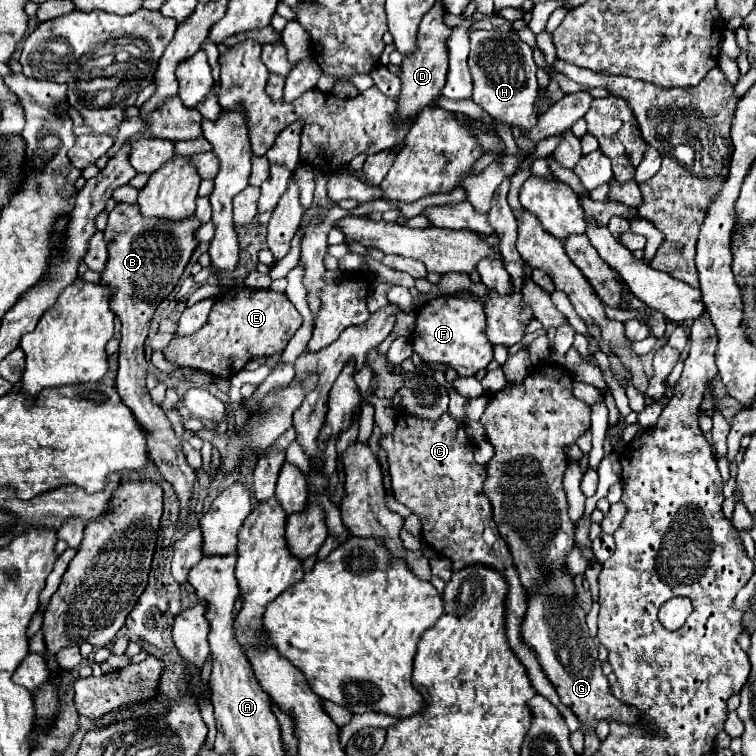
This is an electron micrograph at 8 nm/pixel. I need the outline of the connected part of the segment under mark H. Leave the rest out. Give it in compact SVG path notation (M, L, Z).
M476 30L470 32L470 72L474 80L472 100L488 112L492 118L500 118L504 122L518 124L522 132L534 126L534 102L538 98L536 84L536 62L532 60L532 48L524 44L514 32L500 30Z

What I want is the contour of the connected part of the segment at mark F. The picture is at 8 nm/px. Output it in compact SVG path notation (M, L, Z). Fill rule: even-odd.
M444 294L426 302L418 310L416 328L412 332L412 348L424 362L446 364L454 368L458 376L474 376L478 370L486 368L494 356L494 348L490 348L490 342L482 332L484 326L486 316L482 312L482 304Z

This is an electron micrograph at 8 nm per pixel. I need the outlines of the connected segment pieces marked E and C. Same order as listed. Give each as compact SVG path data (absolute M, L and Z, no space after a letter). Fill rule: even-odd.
M234 286L216 298L208 322L198 332L172 338L172 342L162 350L164 358L176 368L210 372L222 380L232 378L250 360L284 352L294 332L302 326L302 316L294 310L294 304L282 292L274 292L270 288L252 290L248 286Z
M398 410L396 428L392 434L380 438L380 446L388 454L392 490L396 500L408 506L418 516L422 524L424 542L430 548L434 548L438 554L452 560L452 572L460 572L466 566L482 564L494 568L506 578L508 594L506 594L504 624L506 624L508 644L514 656L526 668L528 680L536 688L536 692L546 696L554 706L558 706L558 710L562 710L570 732L578 730L580 728L578 718L574 718L570 708L562 706L554 686L546 682L546 676L542 676L540 672L542 668L538 668L538 660L534 660L534 652L530 652L530 648L522 644L520 624L526 612L524 586L518 578L514 564L510 562L510 552L506 548L506 542L502 540L502 536L498 536L498 528L492 520L490 502L482 492L486 470L484 466L474 462L474 448L470 438L466 436L464 424L452 418L448 412L440 416L440 422L434 422L414 416L406 410Z

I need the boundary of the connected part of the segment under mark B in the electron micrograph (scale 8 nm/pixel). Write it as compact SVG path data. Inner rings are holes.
M120 202L110 212L108 226L104 230L104 240L108 246L108 262L102 272L102 284L110 284L114 288L112 310L122 322L122 338L118 352L118 374L116 374L116 390L122 402L132 410L134 418L148 432L148 456L156 464L162 478L174 488L180 514L178 522L184 524L190 516L190 498L194 490L194 470L188 466L182 442L176 438L174 428L160 406L152 404L150 394L146 390L146 358L144 358L144 342L148 336L148 326L154 316L158 304L178 286L180 276L198 246L196 230L200 228L200 220L196 216L188 216L184 220L164 220L164 218L148 218L140 212L138 204Z

